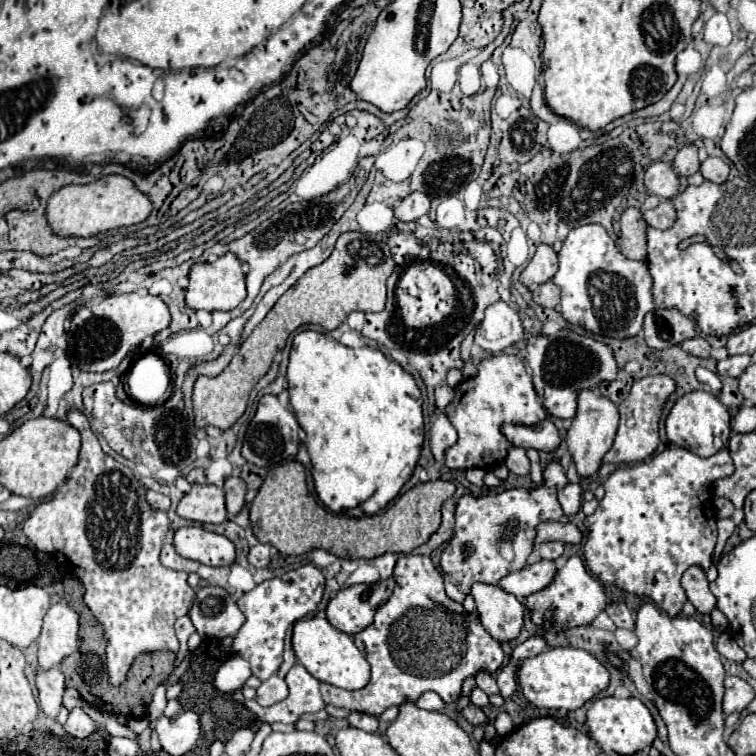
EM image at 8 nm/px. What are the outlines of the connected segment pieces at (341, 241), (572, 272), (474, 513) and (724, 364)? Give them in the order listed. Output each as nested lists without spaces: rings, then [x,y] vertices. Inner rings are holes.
[[[344,232],[336,242],[334,252],[320,266],[310,268],[288,292],[284,292],[280,300],[272,306],[272,310],[266,314],[266,318],[242,342],[240,362],[232,360],[214,378],[198,376],[192,396],[196,426],[206,428],[208,424],[212,424],[218,426],[220,430],[228,430],[244,414],[250,390],[254,388],[256,380],[270,370],[270,364],[278,348],[284,348],[290,332],[294,332],[302,324],[320,324],[326,330],[334,330],[354,310],[360,312],[384,310],[386,278],[392,274],[394,266],[396,264],[392,260],[388,244],[372,240],[364,232]]]
[[[600,224],[572,228],[558,252],[560,268],[552,282],[560,286],[560,312],[566,322],[604,338],[630,338],[642,328],[644,314],[654,310],[652,276],[646,262],[626,258]]]
[[[552,460],[546,464],[542,484],[538,488],[502,488],[500,492],[490,490],[484,496],[462,494],[454,510],[454,534],[446,542],[446,548],[440,556],[446,596],[456,602],[462,602],[470,594],[472,584],[496,584],[506,574],[522,570],[534,548],[536,526],[542,522],[560,520],[564,516],[556,494],[566,484],[568,478],[562,470],[562,464]],[[464,542],[472,542],[474,546],[474,554],[470,558],[462,556]]]
[[[748,354],[728,356],[728,358],[720,360],[720,362],[716,364],[716,368],[718,368],[718,374],[720,374],[720,376],[734,376],[734,378],[738,378],[738,376],[748,368],[750,360],[752,360],[752,358],[750,358]]]

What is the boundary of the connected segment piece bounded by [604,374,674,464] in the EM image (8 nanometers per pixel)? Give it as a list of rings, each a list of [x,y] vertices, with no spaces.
[[[656,374],[656,376],[646,376],[638,382],[634,382],[630,396],[618,404],[620,410],[620,428],[614,438],[612,450],[604,456],[606,464],[630,464],[630,462],[642,462],[648,456],[654,454],[658,448],[660,436],[658,436],[658,422],[662,414],[662,404],[666,398],[674,392],[674,380],[666,374]]]

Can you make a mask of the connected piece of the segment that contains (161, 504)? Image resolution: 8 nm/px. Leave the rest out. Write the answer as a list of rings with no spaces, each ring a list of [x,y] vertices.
[[[148,490],[148,492],[146,492],[146,500],[148,500],[148,504],[150,504],[152,508],[156,508],[156,510],[168,512],[168,508],[170,508],[170,498],[164,496],[164,494],[160,494],[160,492]]]

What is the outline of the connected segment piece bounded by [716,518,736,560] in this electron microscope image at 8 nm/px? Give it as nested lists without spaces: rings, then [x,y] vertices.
[[[720,518],[718,522],[716,522],[716,526],[718,526],[718,542],[716,542],[716,560],[720,558],[720,554],[722,554],[722,548],[724,548],[724,544],[726,544],[726,540],[730,538],[730,534],[734,532],[734,522],[730,520],[730,518]]]

